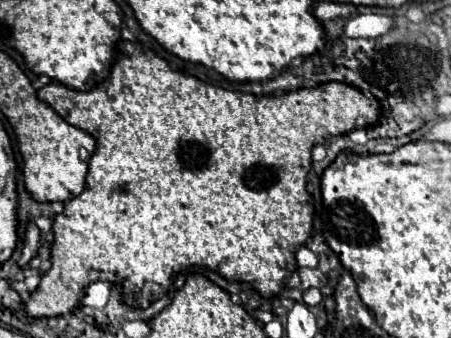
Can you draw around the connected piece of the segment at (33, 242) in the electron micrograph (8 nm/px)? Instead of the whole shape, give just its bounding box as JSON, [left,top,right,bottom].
[19,222,39,266]

